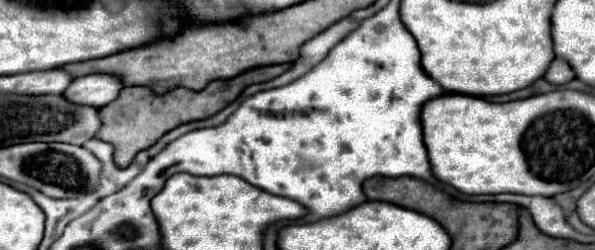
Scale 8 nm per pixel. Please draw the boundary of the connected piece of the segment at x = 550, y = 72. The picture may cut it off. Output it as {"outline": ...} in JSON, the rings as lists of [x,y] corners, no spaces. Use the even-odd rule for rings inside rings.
{"outline":[[[555,58],[551,62],[551,66],[547,68],[543,78],[547,82],[551,82],[551,84],[567,84],[567,82],[571,82],[575,78],[575,74],[573,74],[573,70],[569,70],[567,62],[561,62],[561,58]]]}

